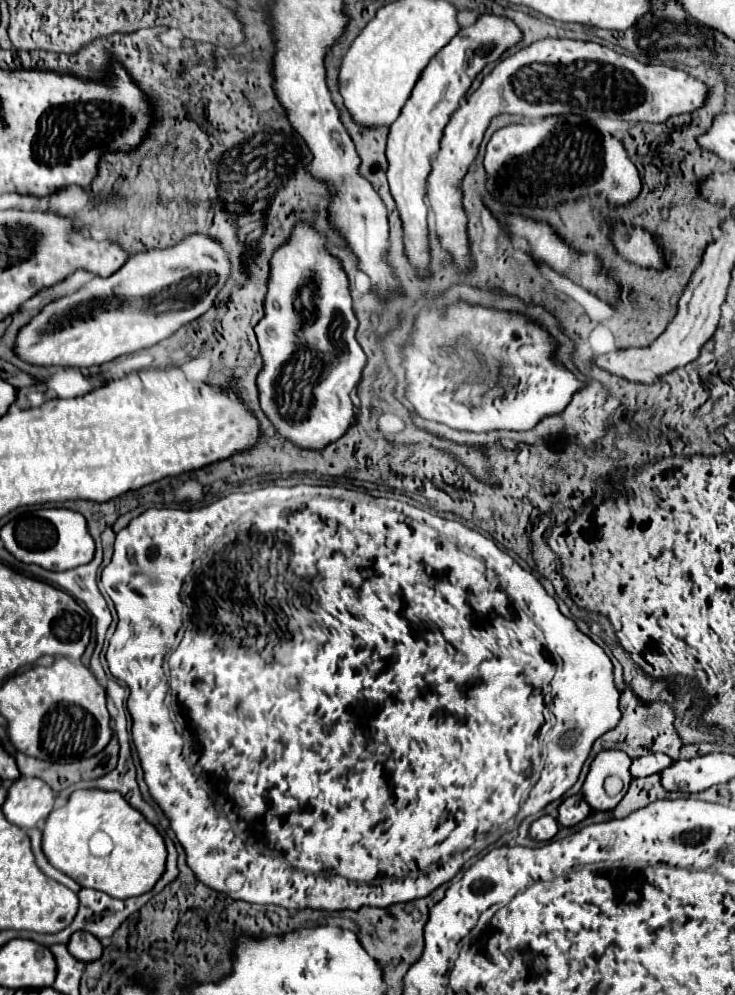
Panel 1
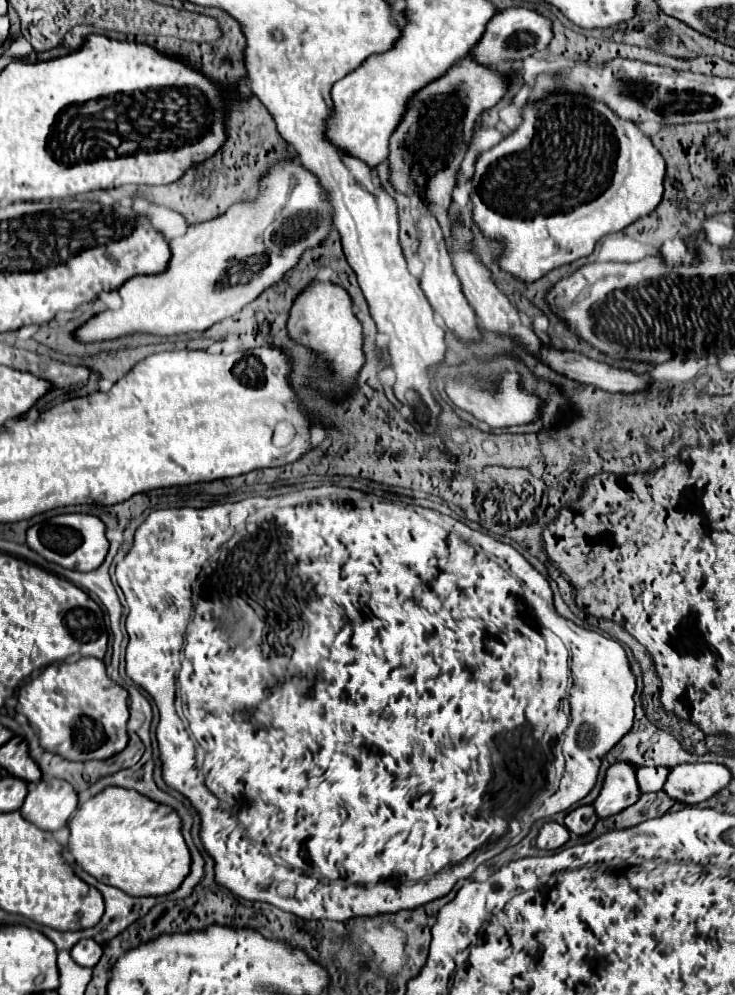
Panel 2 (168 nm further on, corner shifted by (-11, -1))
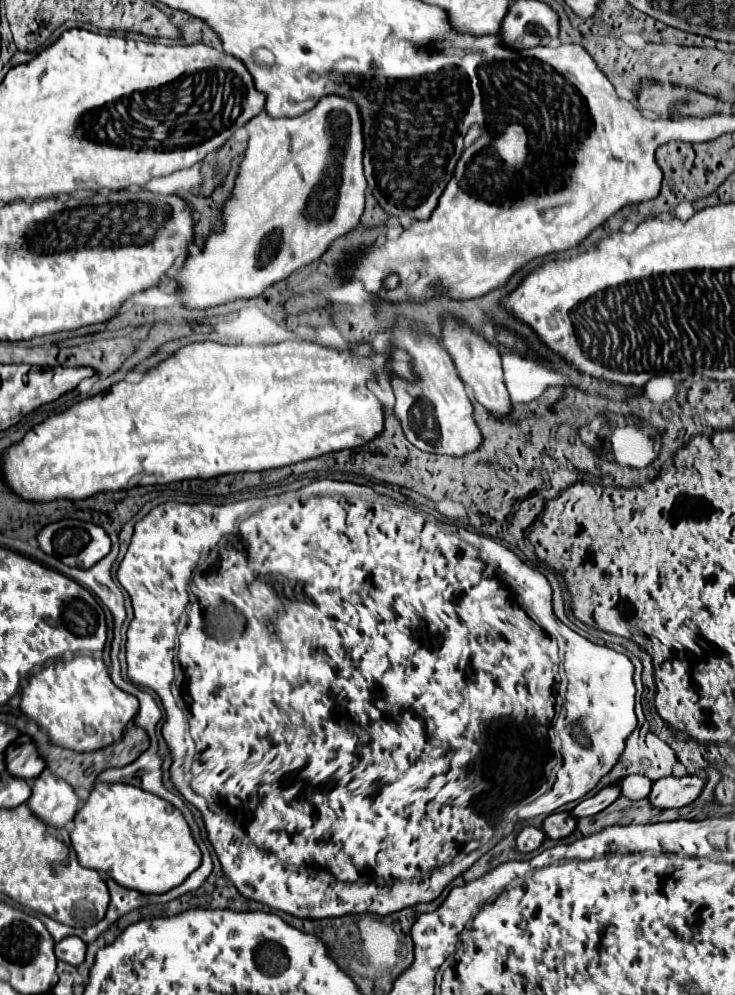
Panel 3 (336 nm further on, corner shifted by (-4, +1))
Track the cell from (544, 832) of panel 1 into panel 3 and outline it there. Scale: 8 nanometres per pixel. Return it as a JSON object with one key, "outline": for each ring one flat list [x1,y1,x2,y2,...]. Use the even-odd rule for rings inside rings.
{"outline":[[524,827,516,837,518,851,520,853,530,853,530,851,538,849,544,843,544,839,546,839,546,833,540,827]]}

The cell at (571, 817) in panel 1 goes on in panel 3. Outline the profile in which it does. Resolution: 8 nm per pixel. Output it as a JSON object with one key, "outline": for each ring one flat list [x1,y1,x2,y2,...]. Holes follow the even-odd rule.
{"outline":[[562,811,562,813,548,815,542,829,546,831,546,835,550,839,564,839,564,837,570,837,576,831,576,823,578,823,578,819,572,813]]}

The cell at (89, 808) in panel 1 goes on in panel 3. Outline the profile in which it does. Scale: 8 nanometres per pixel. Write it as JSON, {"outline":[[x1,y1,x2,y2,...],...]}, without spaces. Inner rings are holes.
{"outline":[[96,783,90,797,74,817,70,839,82,865,96,871,106,871,118,885,142,893,166,893,182,885,186,877,200,865,200,849,194,843,190,827,184,821,182,813,168,801,132,785]]}

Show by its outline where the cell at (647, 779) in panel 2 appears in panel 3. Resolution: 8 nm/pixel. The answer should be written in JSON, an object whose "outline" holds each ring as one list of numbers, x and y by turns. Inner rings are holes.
{"outline":[[628,775,622,779,622,795,628,799,644,799,652,791,652,781,644,775]]}

